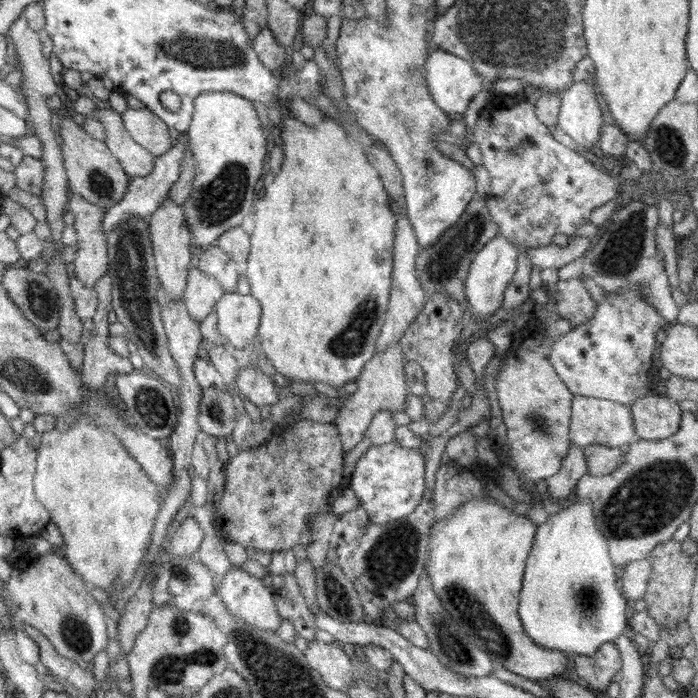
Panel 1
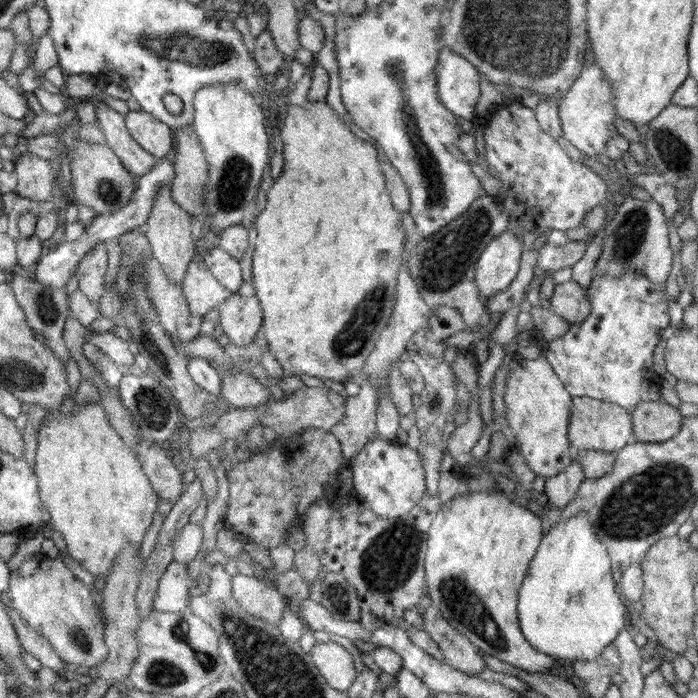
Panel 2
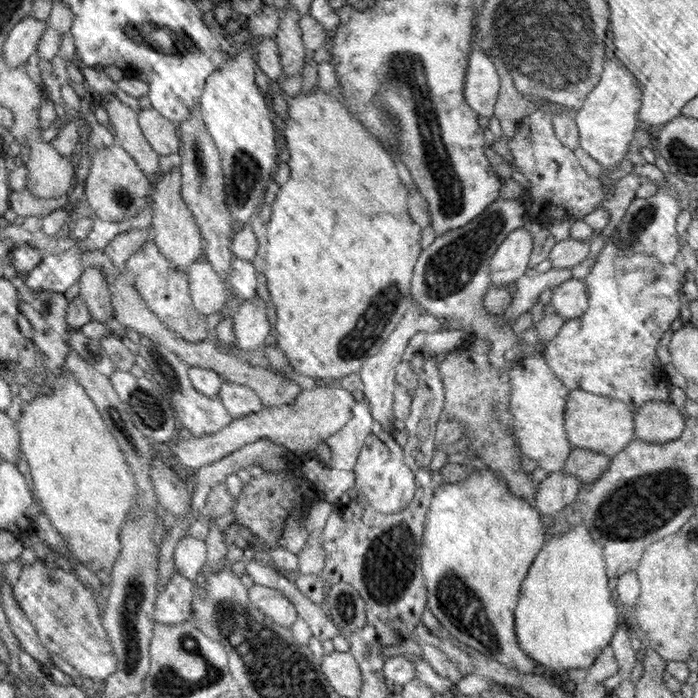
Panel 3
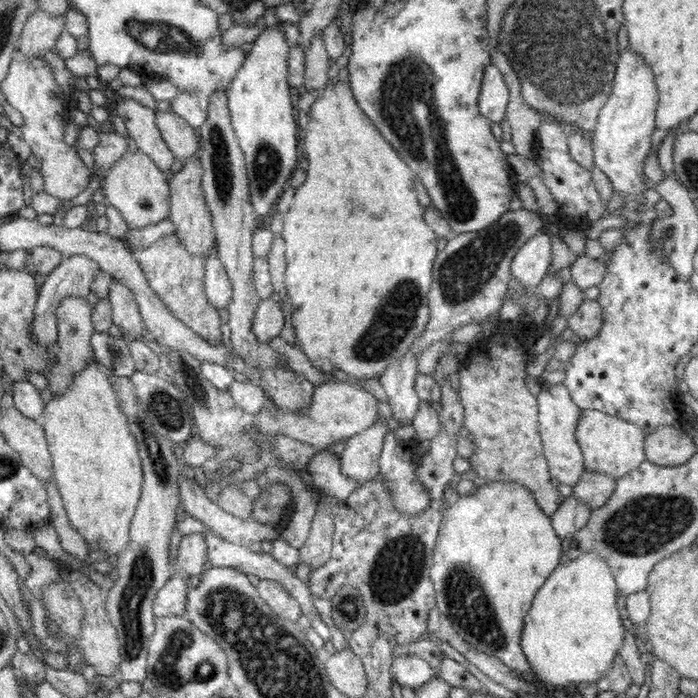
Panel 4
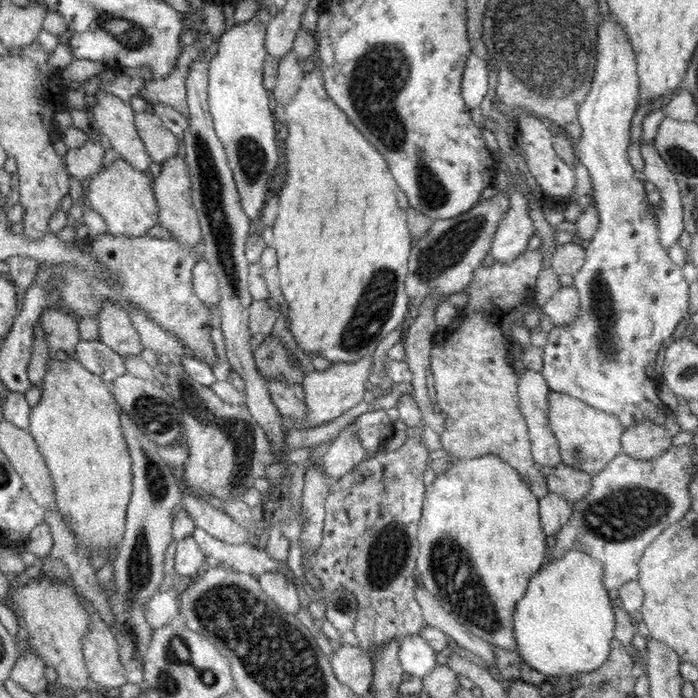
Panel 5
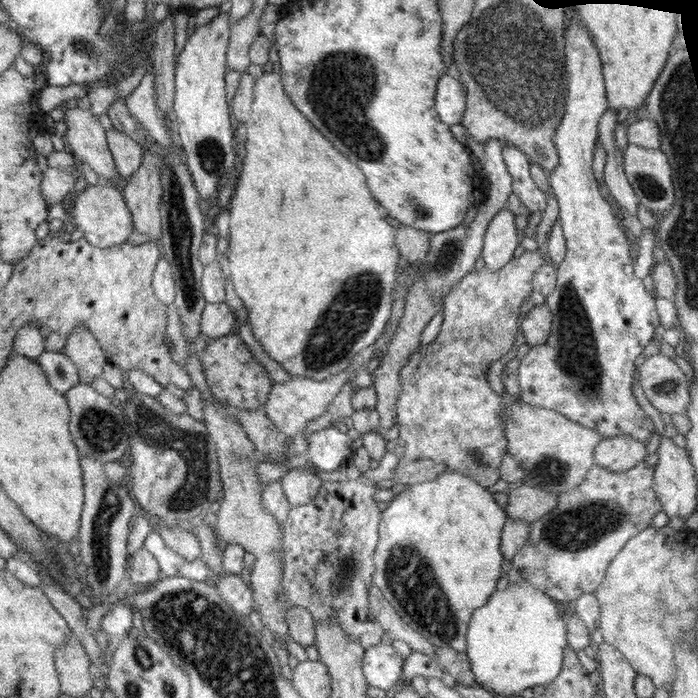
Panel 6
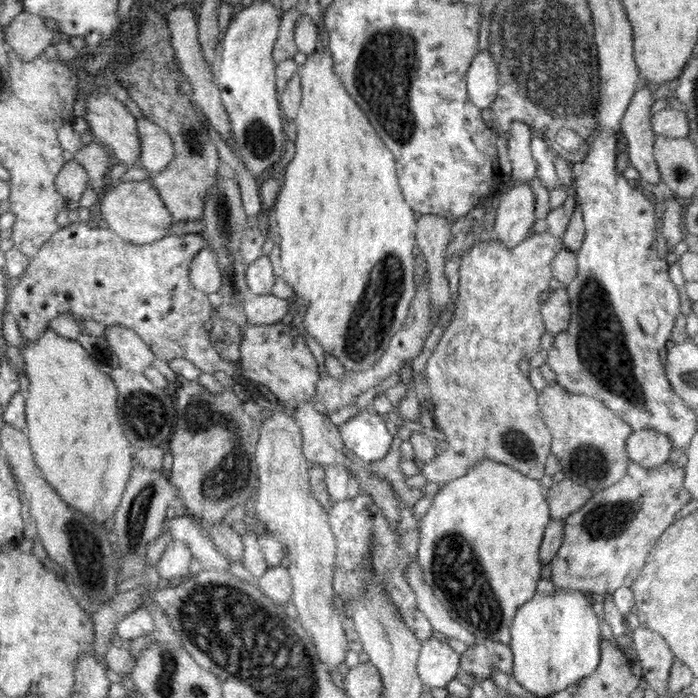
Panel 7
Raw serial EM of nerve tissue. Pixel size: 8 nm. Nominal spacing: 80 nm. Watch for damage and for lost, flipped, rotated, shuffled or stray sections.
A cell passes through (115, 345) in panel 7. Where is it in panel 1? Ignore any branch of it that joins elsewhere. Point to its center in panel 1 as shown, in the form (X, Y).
(92, 265)

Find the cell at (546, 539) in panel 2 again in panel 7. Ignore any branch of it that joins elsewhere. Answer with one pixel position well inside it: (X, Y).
(555, 640)

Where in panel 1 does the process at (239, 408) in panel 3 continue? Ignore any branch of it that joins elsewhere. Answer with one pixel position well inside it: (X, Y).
(251, 383)

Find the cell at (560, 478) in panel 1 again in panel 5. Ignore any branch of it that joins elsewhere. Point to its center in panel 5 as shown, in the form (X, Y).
(555, 509)

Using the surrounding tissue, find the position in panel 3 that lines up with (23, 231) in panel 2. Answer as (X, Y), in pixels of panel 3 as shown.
(28, 229)

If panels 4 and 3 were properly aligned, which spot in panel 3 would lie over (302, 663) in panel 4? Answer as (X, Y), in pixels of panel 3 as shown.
(304, 667)

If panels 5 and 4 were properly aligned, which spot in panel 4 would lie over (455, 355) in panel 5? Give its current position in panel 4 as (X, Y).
(482, 374)

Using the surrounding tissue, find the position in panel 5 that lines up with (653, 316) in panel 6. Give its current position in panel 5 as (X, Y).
(687, 299)

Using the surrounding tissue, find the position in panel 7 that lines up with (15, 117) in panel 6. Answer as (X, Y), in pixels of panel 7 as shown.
(38, 109)

